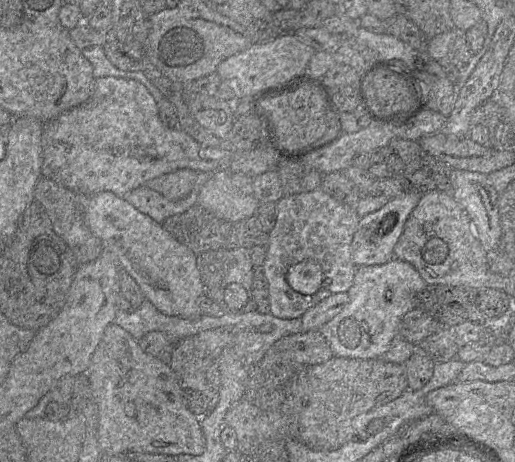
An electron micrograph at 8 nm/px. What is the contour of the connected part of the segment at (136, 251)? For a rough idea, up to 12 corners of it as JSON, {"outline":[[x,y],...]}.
{"outline":[[111,192],[89,230],[157,310],[202,315],[195,253]]}

